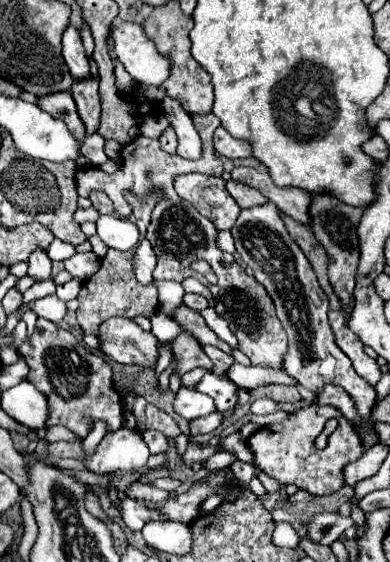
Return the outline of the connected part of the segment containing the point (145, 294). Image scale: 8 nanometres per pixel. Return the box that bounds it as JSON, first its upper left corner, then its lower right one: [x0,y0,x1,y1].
[78,251,158,335]

